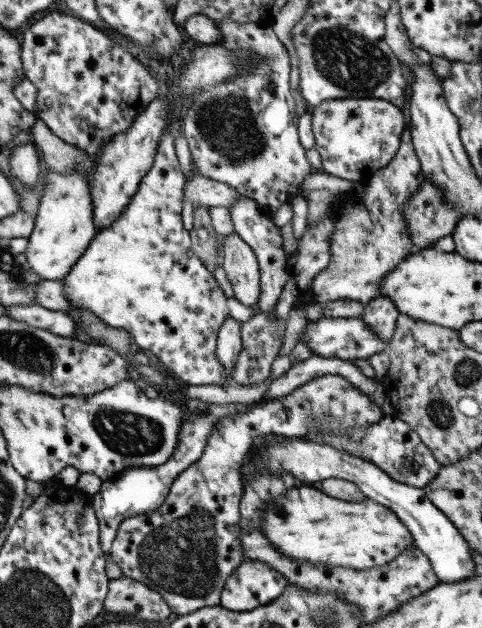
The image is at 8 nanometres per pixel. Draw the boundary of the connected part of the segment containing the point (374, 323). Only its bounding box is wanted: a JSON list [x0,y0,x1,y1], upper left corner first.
[359,295,398,341]

